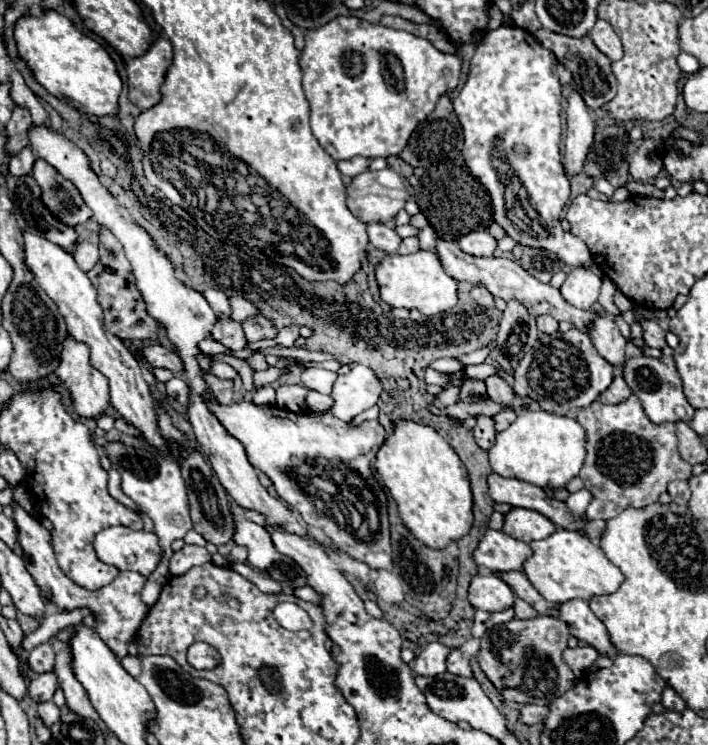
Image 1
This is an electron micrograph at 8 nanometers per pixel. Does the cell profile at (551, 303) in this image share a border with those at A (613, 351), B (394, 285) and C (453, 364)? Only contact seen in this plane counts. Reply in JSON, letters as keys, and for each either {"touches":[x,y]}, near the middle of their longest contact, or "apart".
{"A":{"touches":[591,320]},"B":{"touches":[444,268]},"C":"apart"}

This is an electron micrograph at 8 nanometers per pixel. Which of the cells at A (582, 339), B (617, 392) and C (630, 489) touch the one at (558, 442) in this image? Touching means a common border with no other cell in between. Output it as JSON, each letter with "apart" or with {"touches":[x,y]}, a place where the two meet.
{"A":{"touches":[551,411]},"B":"apart","C":{"touches":[585,442]}}

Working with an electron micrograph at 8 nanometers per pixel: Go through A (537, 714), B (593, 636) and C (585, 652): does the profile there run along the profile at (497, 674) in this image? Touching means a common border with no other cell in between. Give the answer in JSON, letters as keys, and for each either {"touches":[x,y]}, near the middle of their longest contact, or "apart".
{"A":{"touches":[534,704]},"B":{"touches":[565,622]},"C":{"touches":[568,664]}}

